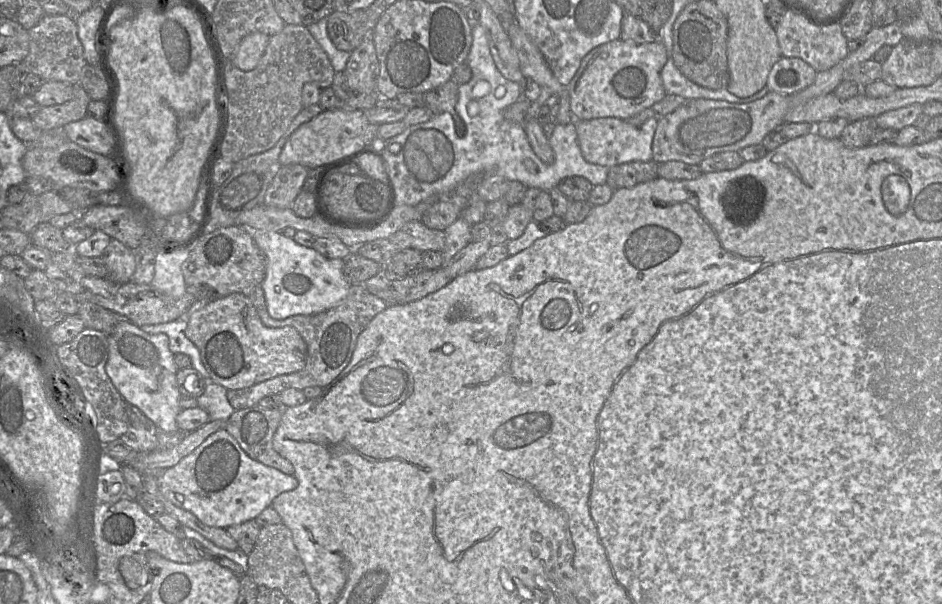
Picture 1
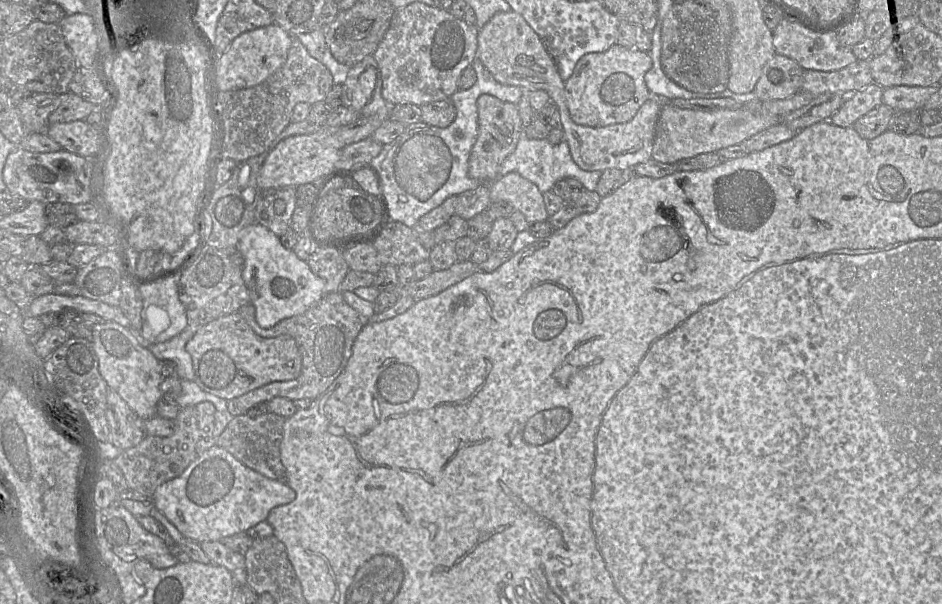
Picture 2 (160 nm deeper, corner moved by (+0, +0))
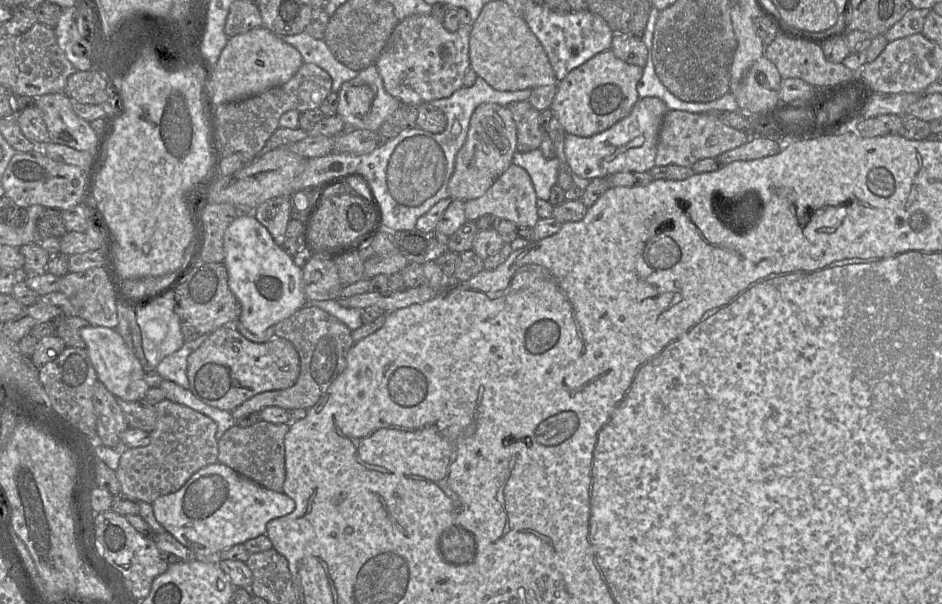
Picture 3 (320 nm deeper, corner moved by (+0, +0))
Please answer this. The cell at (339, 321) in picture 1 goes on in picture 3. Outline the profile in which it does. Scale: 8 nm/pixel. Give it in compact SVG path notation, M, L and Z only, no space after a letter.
M303 306L260 335L248 331L239 321L229 325L234 325L246 339L256 343L263 343L273 338L284 338L294 346L300 360L300 372L292 386L286 389L261 392L246 400L231 411L236 421L269 406L278 406L286 410L309 409L343 371L346 366L347 353L355 343L352 339L352 331L344 323L315 306Z

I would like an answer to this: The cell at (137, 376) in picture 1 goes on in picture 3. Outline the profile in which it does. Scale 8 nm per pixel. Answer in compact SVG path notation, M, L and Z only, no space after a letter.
M88 325L80 329L80 335L86 344L85 349L98 381L104 384L110 393L124 401L137 401L145 398L150 388L144 380L145 371L115 329Z

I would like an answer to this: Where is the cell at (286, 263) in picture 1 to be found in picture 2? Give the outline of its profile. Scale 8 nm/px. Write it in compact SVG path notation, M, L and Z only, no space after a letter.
M253 222L239 233L237 248L243 256L243 281L249 291L250 302L255 308L256 322L262 328L271 328L279 321L304 313L325 294L325 282L315 275L307 261L304 261L291 249L285 248L280 238L264 225Z

